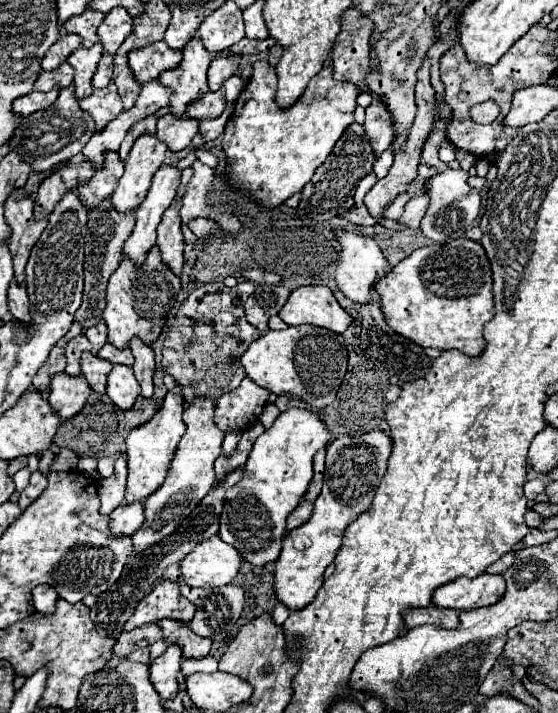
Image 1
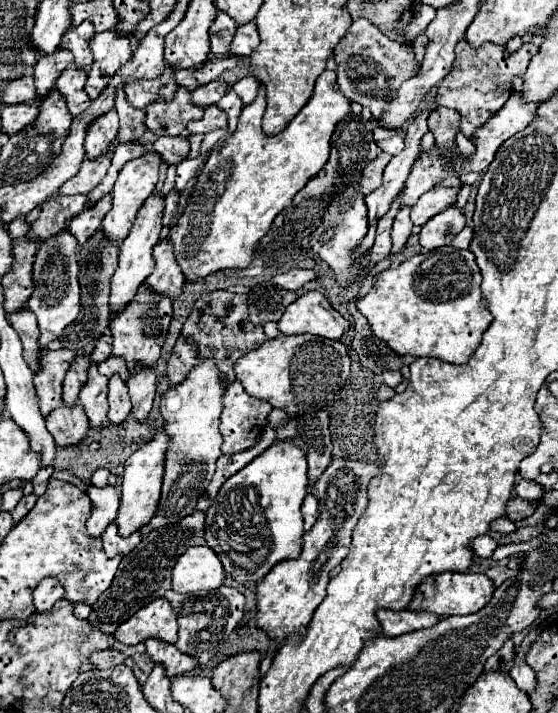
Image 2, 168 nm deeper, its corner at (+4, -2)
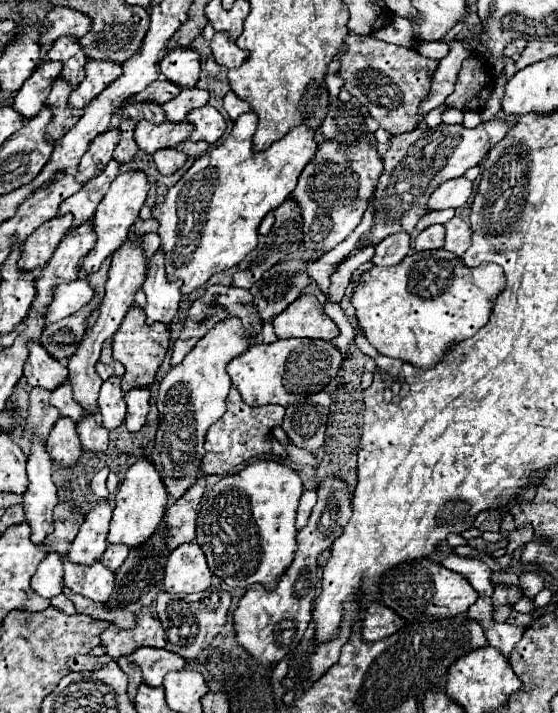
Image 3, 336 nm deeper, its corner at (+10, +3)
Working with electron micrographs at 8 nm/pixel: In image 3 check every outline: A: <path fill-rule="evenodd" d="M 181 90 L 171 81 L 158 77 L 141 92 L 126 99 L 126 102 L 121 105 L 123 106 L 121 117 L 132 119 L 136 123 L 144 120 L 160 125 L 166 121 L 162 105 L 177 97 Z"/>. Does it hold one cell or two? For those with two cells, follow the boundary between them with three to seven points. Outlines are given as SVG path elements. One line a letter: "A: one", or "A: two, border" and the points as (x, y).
A: two, border (125, 103), (152, 101), (157, 102), (161, 106)

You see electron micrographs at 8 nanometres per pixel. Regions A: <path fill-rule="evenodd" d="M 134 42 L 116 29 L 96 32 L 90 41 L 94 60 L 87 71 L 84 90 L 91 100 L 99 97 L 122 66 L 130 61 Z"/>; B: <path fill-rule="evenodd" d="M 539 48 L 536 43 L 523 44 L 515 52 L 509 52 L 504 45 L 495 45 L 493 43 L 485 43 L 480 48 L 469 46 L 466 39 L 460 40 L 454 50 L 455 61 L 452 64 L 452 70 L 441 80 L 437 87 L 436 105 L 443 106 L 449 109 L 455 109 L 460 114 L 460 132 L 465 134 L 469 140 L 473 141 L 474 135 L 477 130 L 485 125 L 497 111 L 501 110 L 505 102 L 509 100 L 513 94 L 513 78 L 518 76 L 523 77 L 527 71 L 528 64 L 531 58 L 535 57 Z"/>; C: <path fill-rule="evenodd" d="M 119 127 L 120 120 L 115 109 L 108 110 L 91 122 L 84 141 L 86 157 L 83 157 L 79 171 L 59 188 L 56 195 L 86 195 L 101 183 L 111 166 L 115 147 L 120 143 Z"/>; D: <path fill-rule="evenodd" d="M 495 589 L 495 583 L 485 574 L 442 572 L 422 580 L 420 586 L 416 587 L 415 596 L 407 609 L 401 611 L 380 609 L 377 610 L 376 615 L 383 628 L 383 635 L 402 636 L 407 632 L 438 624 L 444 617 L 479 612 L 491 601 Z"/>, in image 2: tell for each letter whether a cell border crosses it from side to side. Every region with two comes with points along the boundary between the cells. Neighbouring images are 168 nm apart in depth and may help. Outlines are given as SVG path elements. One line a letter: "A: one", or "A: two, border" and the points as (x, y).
A: one
B: one
C: two, border (117, 137), (110, 143), (105, 152), (94, 157), (86, 157)
D: two, border (407, 609), (431, 611), (442, 618)

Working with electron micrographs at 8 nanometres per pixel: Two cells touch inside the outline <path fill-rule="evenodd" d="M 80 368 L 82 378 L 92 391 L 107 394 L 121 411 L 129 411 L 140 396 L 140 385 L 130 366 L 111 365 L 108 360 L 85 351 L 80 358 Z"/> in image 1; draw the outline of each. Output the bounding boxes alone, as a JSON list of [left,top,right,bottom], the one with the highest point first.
[[80,351,113,394],[106,365,140,411]]

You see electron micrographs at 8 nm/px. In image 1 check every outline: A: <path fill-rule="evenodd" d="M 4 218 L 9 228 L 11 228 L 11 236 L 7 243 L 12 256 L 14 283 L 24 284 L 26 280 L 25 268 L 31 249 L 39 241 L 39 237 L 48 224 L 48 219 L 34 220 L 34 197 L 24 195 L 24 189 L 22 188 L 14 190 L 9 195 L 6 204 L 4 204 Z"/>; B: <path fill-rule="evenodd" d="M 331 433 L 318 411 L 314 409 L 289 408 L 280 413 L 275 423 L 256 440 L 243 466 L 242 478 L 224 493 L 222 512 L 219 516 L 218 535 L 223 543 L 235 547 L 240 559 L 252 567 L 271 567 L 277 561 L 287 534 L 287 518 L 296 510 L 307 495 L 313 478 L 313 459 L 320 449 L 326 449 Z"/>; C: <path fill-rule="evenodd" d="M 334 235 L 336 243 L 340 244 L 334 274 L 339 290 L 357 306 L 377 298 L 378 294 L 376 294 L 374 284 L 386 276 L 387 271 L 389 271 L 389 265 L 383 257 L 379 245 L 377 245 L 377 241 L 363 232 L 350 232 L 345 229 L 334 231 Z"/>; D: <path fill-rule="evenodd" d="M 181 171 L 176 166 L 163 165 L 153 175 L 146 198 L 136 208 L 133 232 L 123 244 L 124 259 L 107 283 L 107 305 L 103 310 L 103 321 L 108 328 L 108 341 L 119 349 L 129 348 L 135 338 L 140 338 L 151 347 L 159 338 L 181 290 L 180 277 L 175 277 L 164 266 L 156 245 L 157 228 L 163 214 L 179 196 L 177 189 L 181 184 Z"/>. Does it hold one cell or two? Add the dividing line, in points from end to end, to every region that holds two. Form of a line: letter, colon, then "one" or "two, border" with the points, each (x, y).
A: one
B: one
C: one
D: two, border (156, 245), (137, 267), (126, 257), (124, 258)

